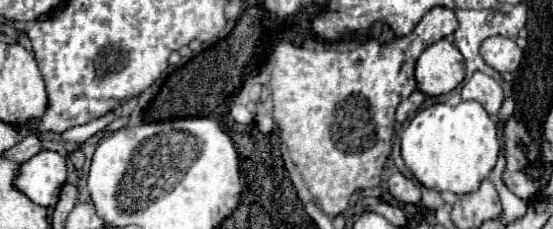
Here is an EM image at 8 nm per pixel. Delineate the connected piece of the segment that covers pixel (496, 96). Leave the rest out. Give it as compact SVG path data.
M475 72L461 90L463 100L477 100L483 104L489 116L495 116L503 104L503 88L491 76Z

